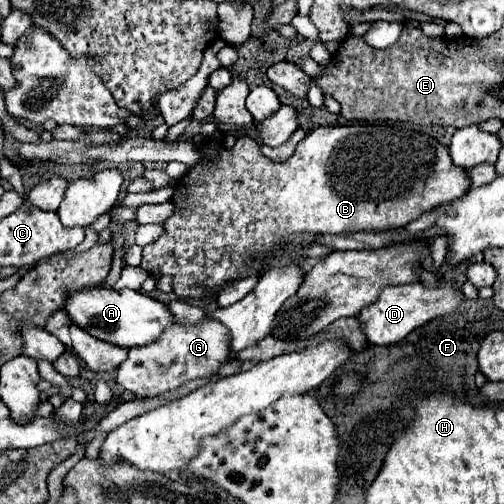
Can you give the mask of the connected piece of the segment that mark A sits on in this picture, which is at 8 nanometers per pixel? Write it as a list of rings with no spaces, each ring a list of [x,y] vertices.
[[[102,285],[84,287],[80,291],[68,293],[64,311],[68,313],[72,323],[78,325],[80,329],[88,331],[96,339],[102,339],[106,343],[112,343],[112,345],[118,345],[124,349],[156,341],[158,335],[168,325],[174,323],[174,319],[164,303],[160,303],[140,291],[134,291],[134,289],[114,291],[114,289],[106,289]]]

